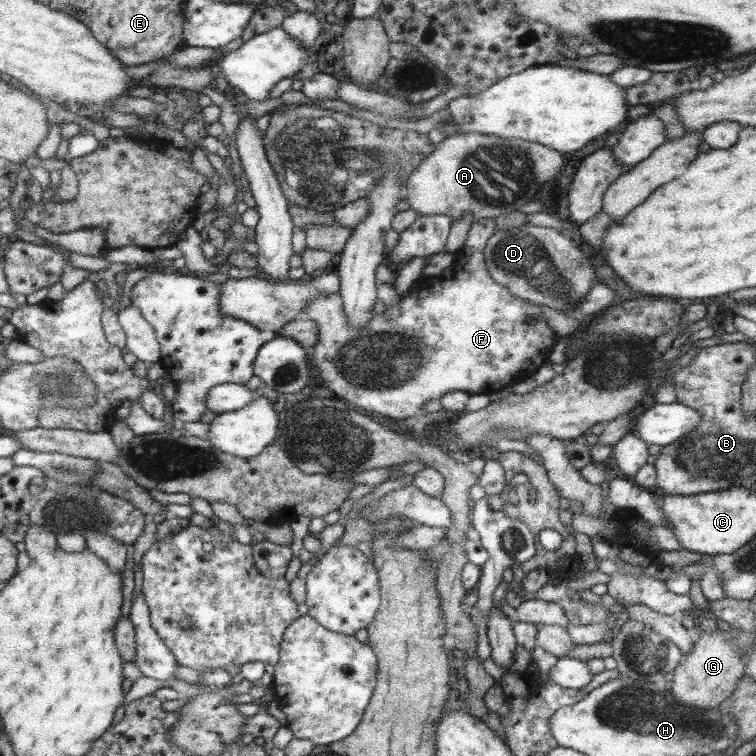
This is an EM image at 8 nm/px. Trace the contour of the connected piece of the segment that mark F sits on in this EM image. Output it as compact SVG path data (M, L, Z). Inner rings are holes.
M479 219L472 221L465 242L463 242L463 246L459 248L457 253L453 254L455 258L453 260L453 266L451 267L452 276L449 280L435 280L437 286L431 286L431 294L429 294L429 286L419 284L419 280L417 280L411 287L409 287L409 289L407 289L407 291L398 293L399 301L397 304L387 307L381 314L373 315L373 320L367 321L367 325L361 327L361 329L355 329L355 327L349 325L347 315L344 311L344 305L341 302L341 297L339 297L338 293L329 293L329 295L319 293L319 295L311 297L311 299L309 299L309 304L305 305L305 312L302 312L298 318L313 320L313 322L317 324L317 343L312 346L313 354L311 354L309 363L311 368L315 368L316 375L321 378L323 387L325 386L325 388L328 388L331 392L334 392L347 402L355 404L355 406L357 406L356 409L370 412L373 417L383 415L387 416L387 418L403 420L405 418L411 418L411 416L415 416L421 412L423 406L429 400L441 399L443 394L451 392L451 390L463 390L463 392L467 392L471 395L490 395L491 393L501 391L509 385L512 386L522 379L530 378L532 374L535 374L536 370L546 363L549 353L556 344L559 336L547 326L539 306L536 306L530 301L517 298L516 295L513 295L512 292L509 291L508 287L501 286L501 284L497 283L492 276L489 276L487 266L485 266L483 253L489 237L497 232L497 228L498 227L493 219ZM525 316L531 316L535 321L533 321L533 323L525 323Z

